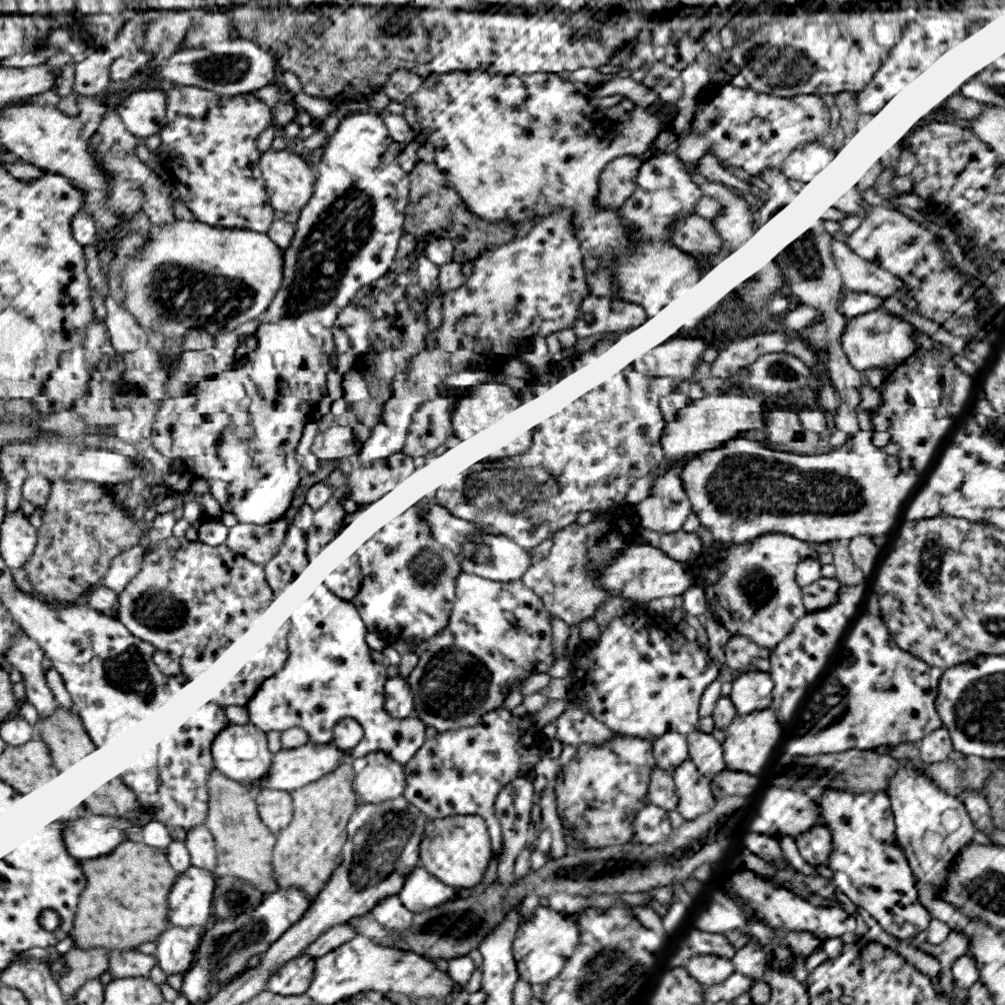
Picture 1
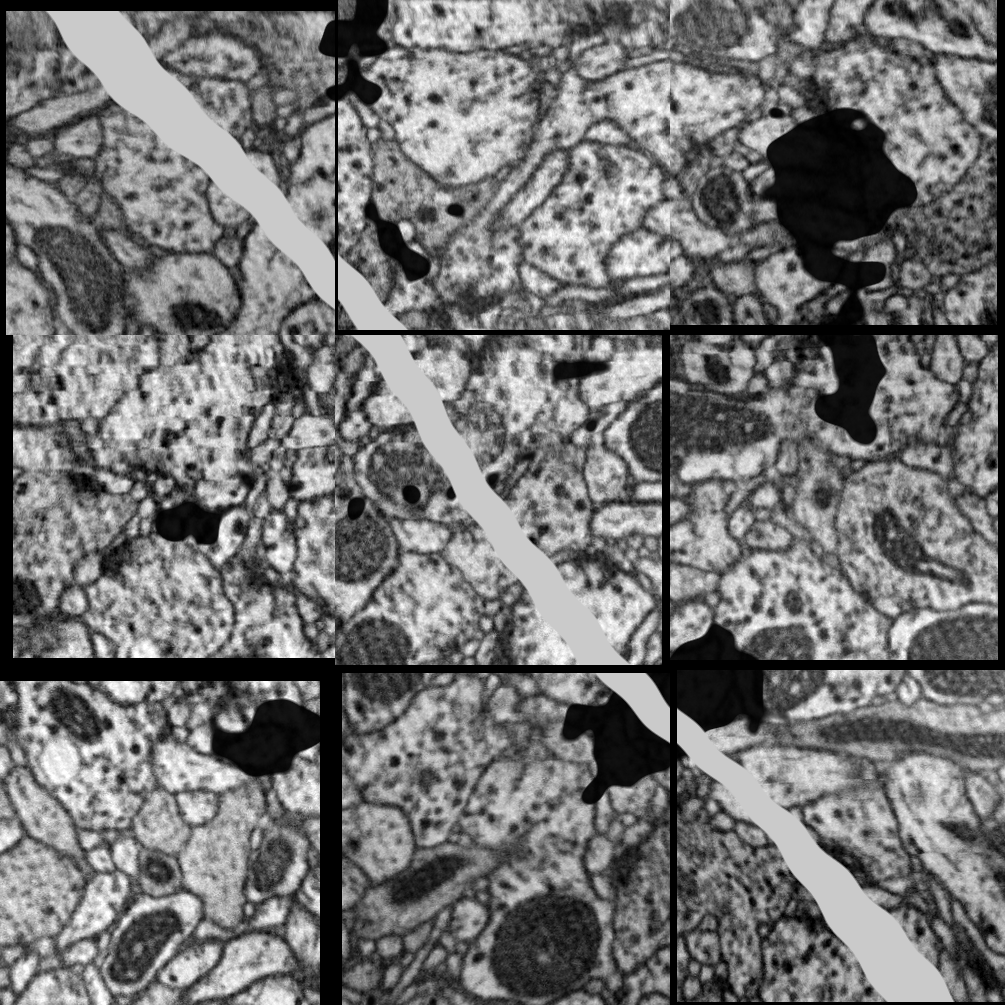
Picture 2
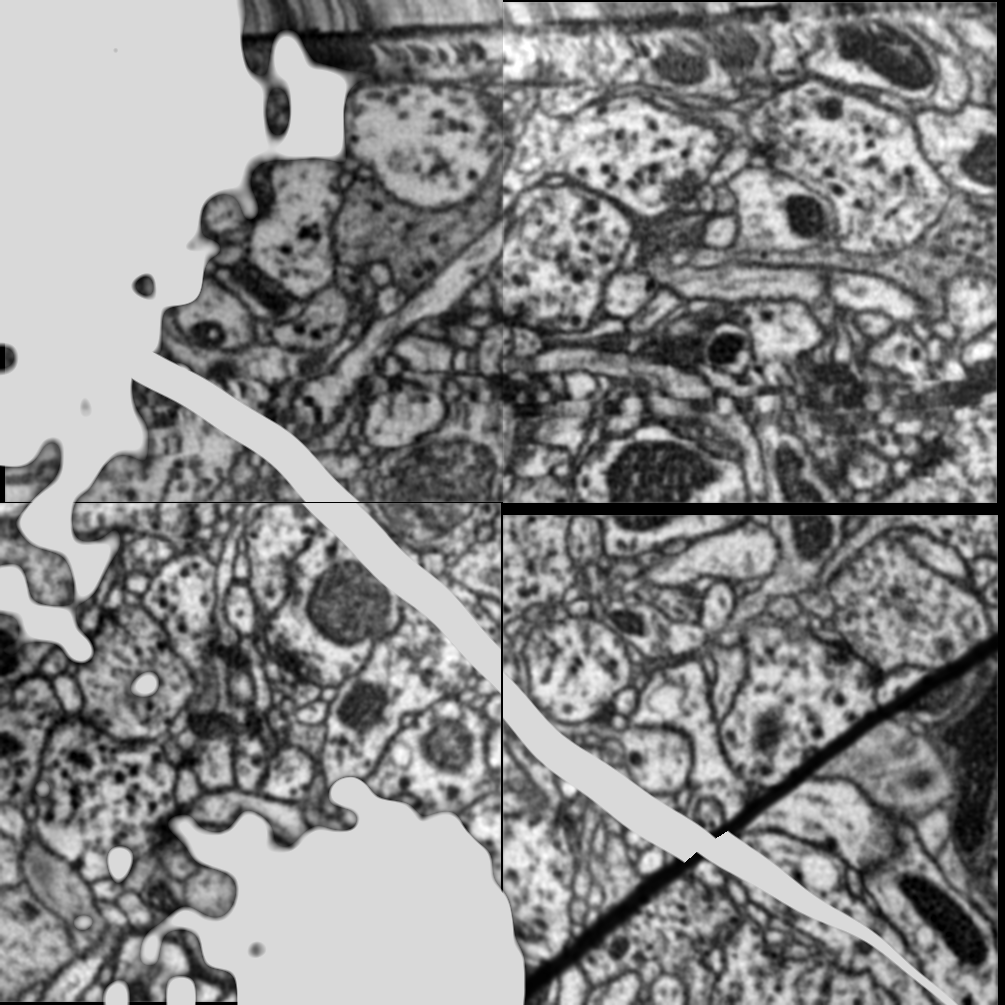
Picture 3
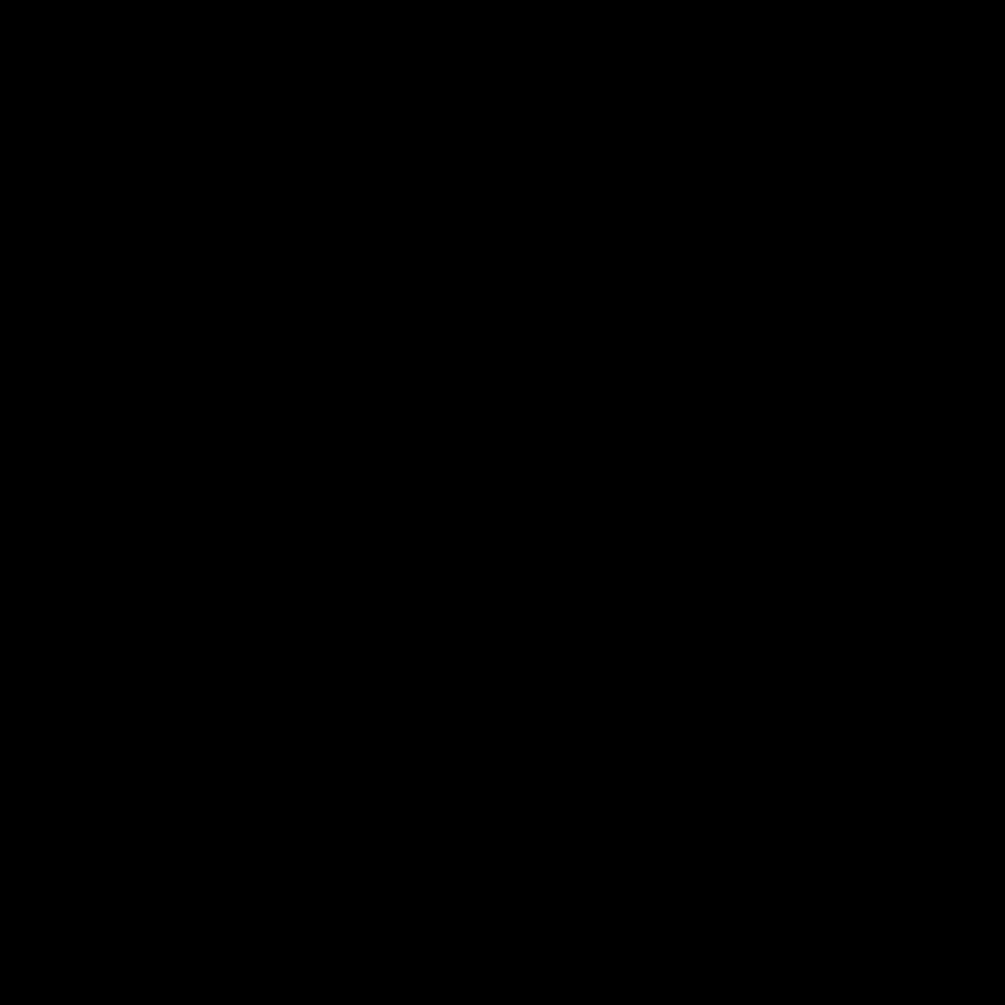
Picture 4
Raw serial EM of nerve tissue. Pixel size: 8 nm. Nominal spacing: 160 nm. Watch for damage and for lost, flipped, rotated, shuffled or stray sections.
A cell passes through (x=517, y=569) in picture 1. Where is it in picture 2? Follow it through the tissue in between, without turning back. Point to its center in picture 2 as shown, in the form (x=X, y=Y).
(x=412, y=536)

